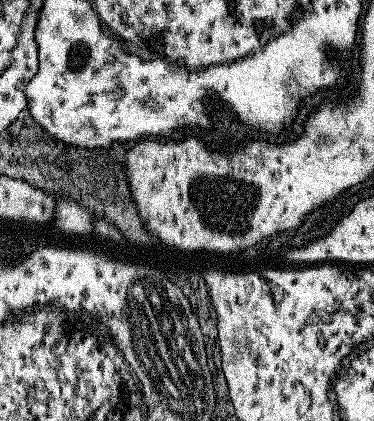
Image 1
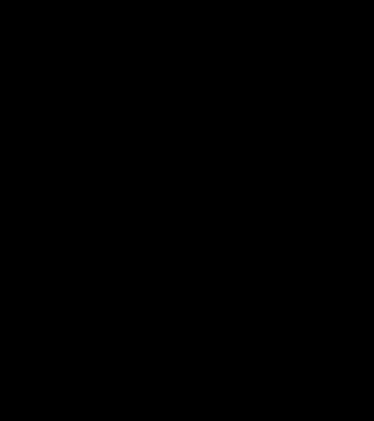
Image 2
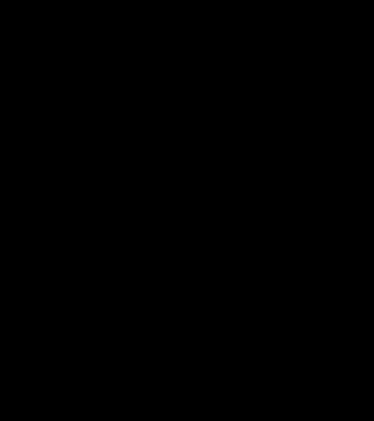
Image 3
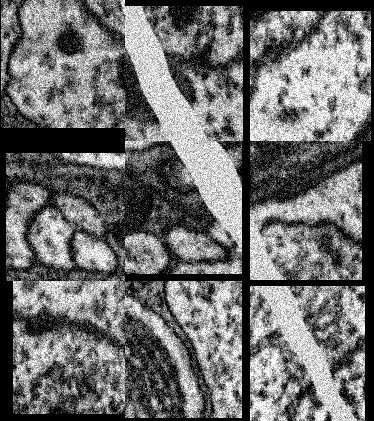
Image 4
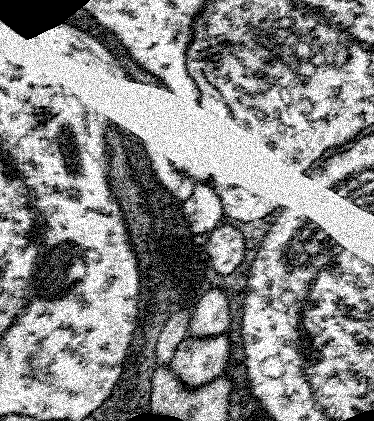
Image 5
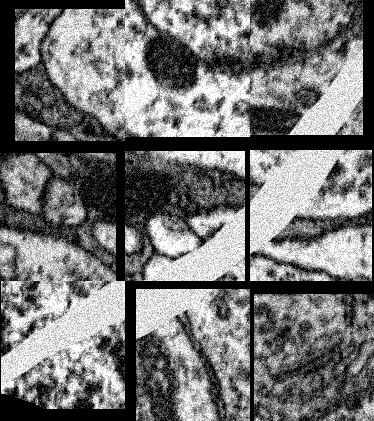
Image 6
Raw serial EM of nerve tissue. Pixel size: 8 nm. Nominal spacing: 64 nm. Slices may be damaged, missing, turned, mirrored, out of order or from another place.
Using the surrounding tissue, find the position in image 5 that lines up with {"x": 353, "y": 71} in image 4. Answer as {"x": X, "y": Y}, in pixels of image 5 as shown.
{"x": 13, "y": 81}

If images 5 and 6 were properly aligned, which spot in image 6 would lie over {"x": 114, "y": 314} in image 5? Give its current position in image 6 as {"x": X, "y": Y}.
{"x": 124, "y": 112}

